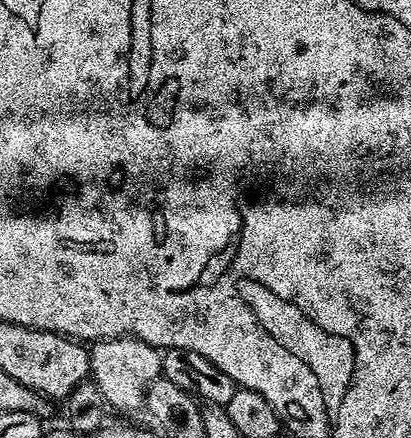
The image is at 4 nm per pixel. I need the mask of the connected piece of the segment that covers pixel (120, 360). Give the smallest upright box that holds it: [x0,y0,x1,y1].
[89,335,163,413]

